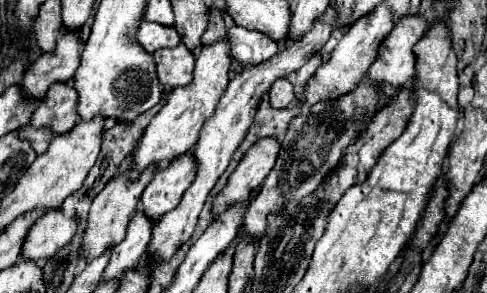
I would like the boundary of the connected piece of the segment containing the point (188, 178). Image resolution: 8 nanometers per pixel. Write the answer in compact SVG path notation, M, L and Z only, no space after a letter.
M192 152L180 156L180 160L168 162L168 168L158 170L142 194L142 210L146 216L158 220L162 214L176 208L182 194L192 184L192 178L196 178L196 160L192 160Z

